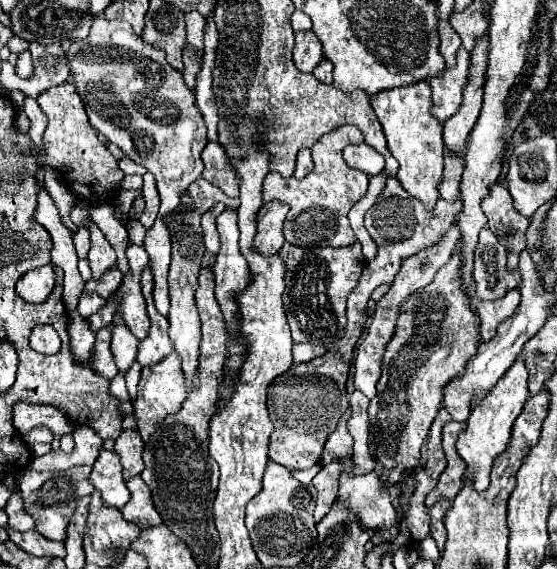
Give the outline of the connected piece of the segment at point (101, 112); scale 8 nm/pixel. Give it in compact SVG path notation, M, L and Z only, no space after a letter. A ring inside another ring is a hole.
M94 17L88 39L70 45L68 63L70 71L76 75L76 89L84 101L92 127L156 177L160 208L154 225L146 232L143 246L152 261L154 303L157 311L166 317L170 307L166 279L172 241L162 218L178 207L180 193L202 175L204 163L200 153L208 143L196 97L186 87L182 73L166 63L164 53L146 43L120 19L108 21Z

